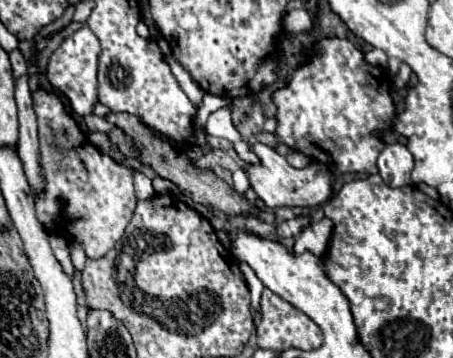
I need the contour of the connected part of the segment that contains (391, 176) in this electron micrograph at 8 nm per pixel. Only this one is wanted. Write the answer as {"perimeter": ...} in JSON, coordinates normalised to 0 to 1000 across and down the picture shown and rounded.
{"perimeter":[[[883,399],[852,405],[848,422],[839,422],[839,433],[834,433],[834,478],[848,500],[848,511],[861,522],[905,517],[909,472],[914,472],[914,439]]]}

